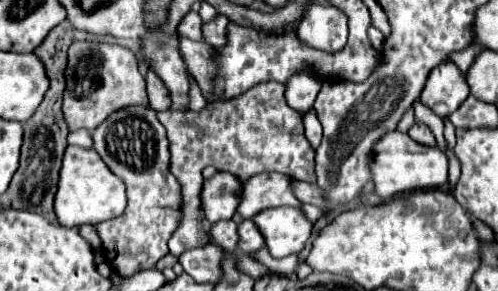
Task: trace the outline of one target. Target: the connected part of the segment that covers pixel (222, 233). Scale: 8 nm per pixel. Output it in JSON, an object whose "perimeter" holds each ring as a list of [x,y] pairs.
{"perimeter":[[[219,221],[217,225],[211,227],[211,237],[213,241],[217,241],[217,245],[221,245],[227,253],[237,251],[237,223],[235,221]]]}

